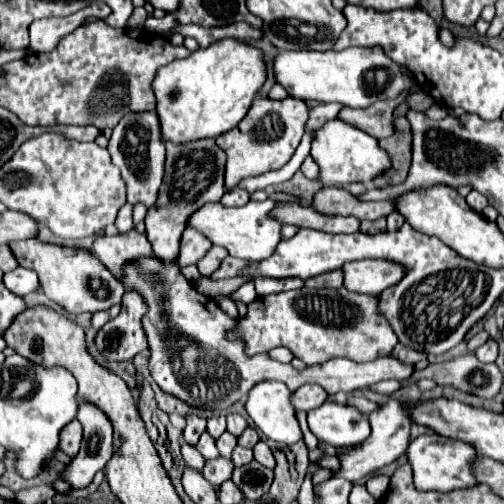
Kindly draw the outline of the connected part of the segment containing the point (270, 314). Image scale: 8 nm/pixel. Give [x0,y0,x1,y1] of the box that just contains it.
[228,286,398,364]

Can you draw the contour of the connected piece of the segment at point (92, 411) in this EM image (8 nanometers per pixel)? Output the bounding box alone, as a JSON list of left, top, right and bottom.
[64,402,114,488]

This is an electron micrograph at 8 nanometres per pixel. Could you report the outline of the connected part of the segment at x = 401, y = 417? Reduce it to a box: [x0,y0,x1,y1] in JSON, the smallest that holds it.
[334,400,412,482]

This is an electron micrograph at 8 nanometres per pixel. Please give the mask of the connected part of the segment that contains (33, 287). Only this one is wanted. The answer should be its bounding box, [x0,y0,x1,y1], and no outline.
[2,266,40,296]

